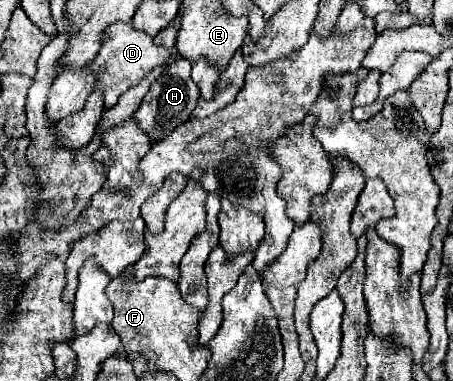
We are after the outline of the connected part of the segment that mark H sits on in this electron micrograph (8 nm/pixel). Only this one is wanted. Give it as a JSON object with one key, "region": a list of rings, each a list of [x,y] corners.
{"region":[[[180,58],[172,66],[168,66],[164,70],[164,74],[154,82],[150,92],[144,96],[144,102],[140,104],[140,108],[136,110],[136,114],[134,114],[136,122],[138,122],[138,126],[142,126],[142,130],[148,134],[148,138],[152,142],[156,142],[158,138],[164,138],[164,134],[170,134],[176,126],[182,126],[190,118],[192,110],[196,108],[200,90],[196,86],[196,82],[190,78],[190,68],[192,68],[192,64],[184,58]]]}

